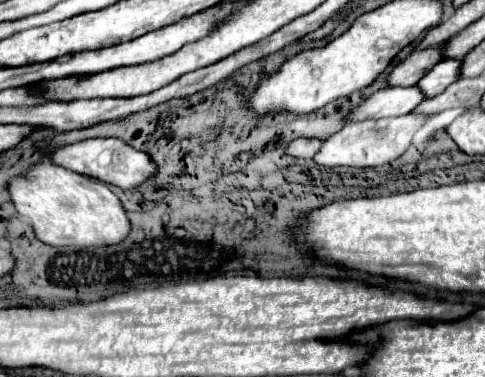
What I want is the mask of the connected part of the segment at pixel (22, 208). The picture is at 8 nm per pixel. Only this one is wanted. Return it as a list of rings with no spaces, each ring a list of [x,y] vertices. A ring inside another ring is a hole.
[[[50,160],[30,164],[22,174],[12,176],[6,186],[18,214],[28,218],[38,240],[50,246],[84,246],[118,244],[130,232],[130,222],[120,200],[110,188],[92,176],[56,166]]]

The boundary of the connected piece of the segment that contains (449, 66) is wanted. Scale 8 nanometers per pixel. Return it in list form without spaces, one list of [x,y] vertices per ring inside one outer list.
[[[444,60],[434,64],[434,68],[430,68],[420,80],[418,80],[418,88],[424,94],[424,98],[434,98],[438,94],[442,94],[452,82],[458,80],[458,60]]]

